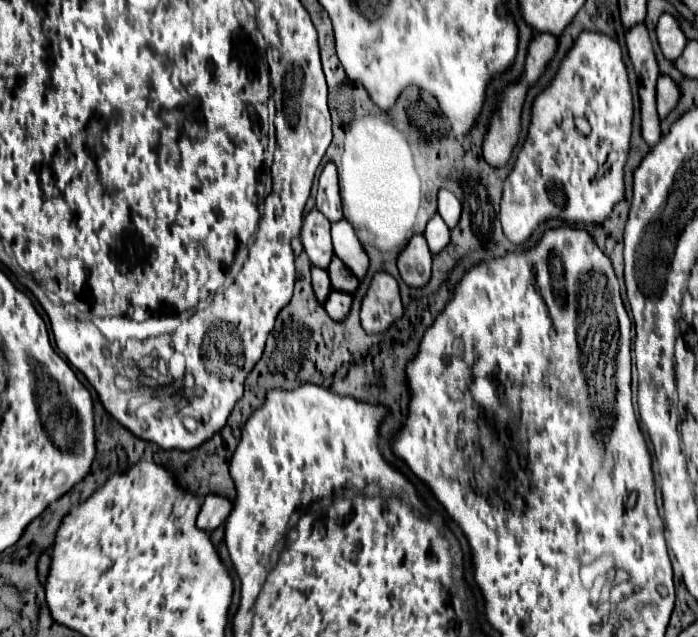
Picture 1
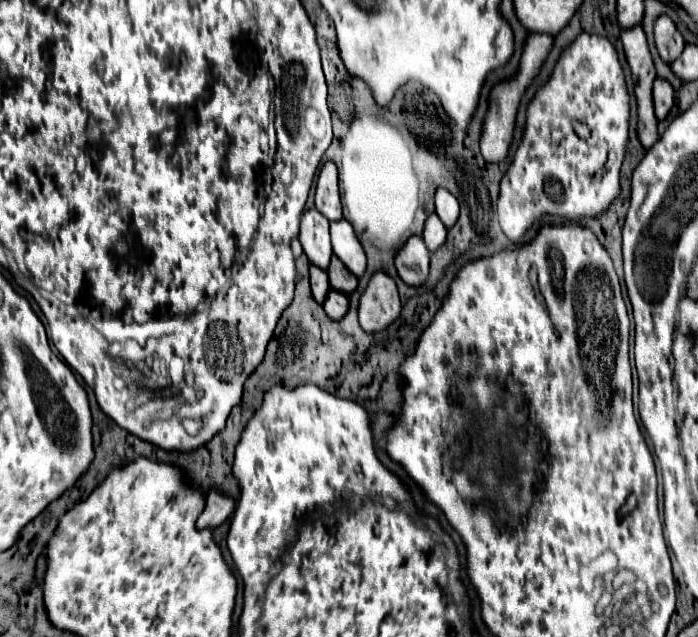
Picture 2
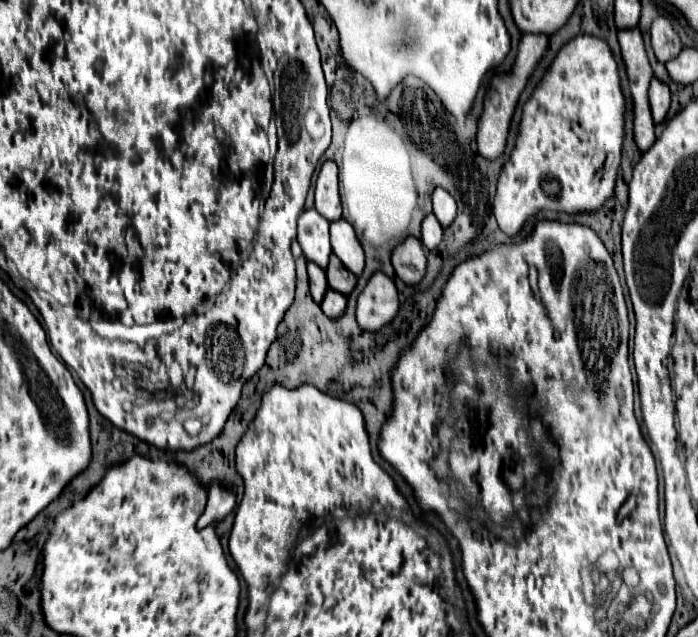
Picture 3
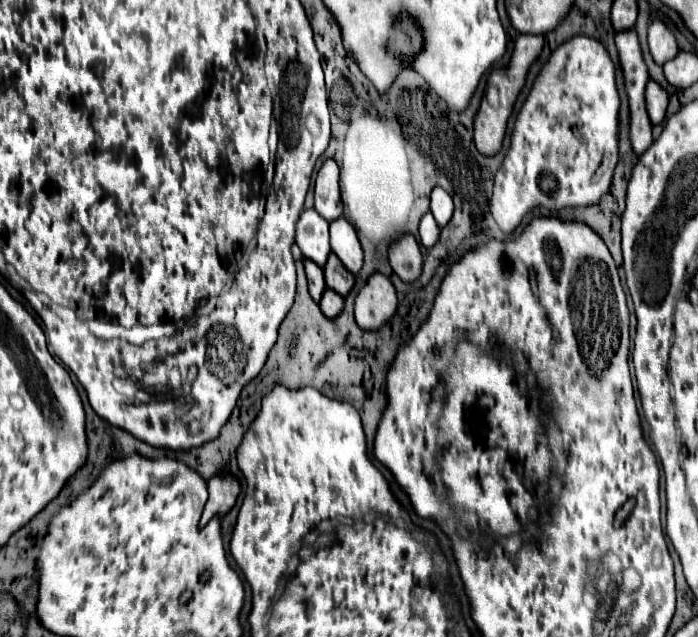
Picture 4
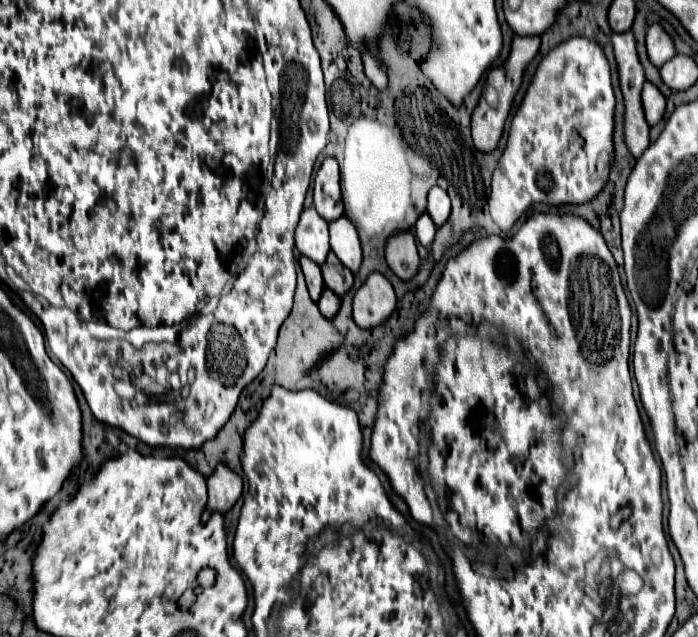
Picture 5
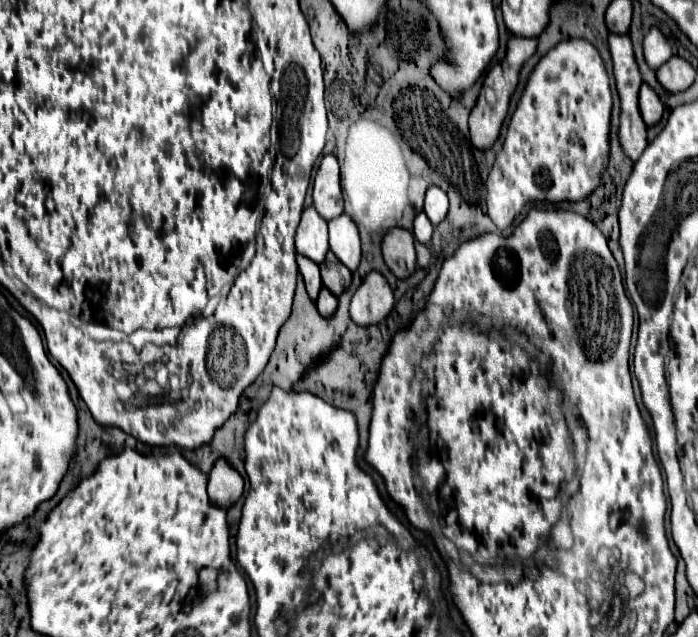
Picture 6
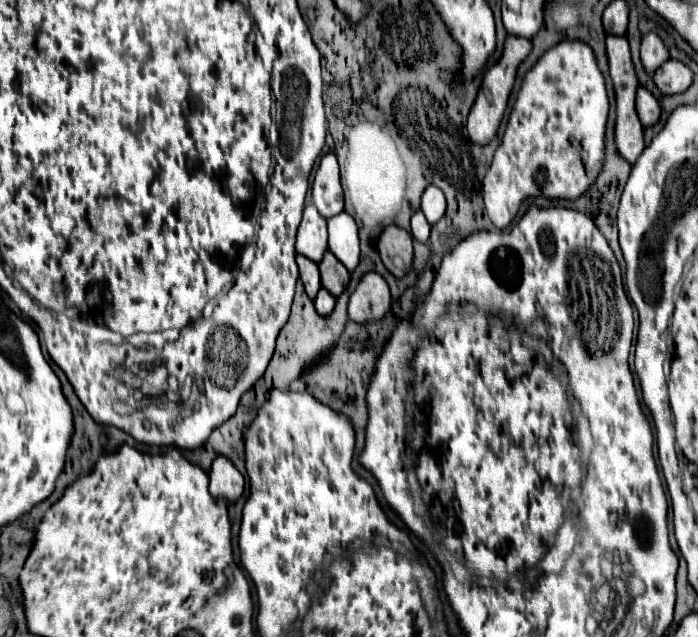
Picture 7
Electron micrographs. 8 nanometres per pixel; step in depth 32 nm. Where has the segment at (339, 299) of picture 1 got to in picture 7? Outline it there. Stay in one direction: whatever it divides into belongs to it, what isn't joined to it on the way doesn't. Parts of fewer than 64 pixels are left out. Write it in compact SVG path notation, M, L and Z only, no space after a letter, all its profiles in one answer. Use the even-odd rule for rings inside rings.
M320 288L314 306L316 306L316 312L320 316L330 316L332 310L334 310L334 306L336 306L336 298L332 298L332 294L326 288Z

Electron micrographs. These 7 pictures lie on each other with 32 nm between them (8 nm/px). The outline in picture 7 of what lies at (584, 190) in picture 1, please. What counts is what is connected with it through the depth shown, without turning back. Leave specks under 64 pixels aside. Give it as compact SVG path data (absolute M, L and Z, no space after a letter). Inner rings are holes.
M562 40L550 48L536 66L526 74L518 92L514 110L506 124L506 132L500 148L494 154L492 166L486 172L482 190L484 204L490 220L496 228L506 228L518 214L522 202L530 196L546 196L550 200L576 200L590 190L596 182L604 162L604 136L610 112L610 98L606 90L606 78L600 72L594 50L582 40Z

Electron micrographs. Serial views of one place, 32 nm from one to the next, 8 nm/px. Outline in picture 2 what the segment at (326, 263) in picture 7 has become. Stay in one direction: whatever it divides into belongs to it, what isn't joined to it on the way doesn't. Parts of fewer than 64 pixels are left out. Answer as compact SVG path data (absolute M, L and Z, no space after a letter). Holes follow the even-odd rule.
M332 256L332 262L328 266L328 278L330 278L330 286L338 292L344 294L352 294L358 286L358 278L352 276L352 272L348 272L348 268L340 262L338 256Z

